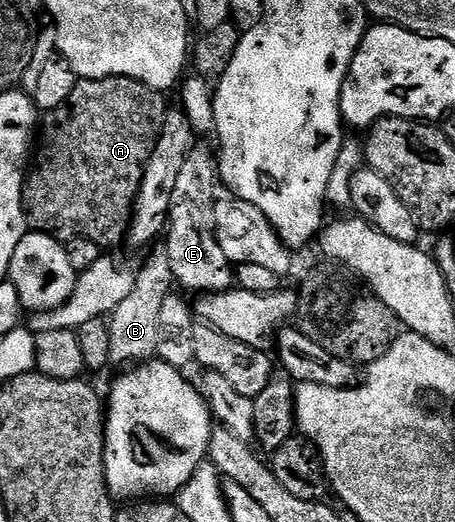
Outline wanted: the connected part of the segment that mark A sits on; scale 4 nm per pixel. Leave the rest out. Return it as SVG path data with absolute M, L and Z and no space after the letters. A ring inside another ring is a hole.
M112 76L111 78L99 78L98 80L78 79L75 90L71 90L71 98L63 102L54 112L44 113L39 124L39 139L35 144L35 155L31 160L31 167L25 177L25 189L21 195L23 210L25 211L26 225L34 232L42 232L55 239L68 242L73 237L91 238L102 250L113 250L117 243L126 239L129 231L129 220L133 216L133 203L137 200L139 186L143 182L143 174L147 170L147 162L155 150L155 142L159 142L159 130L163 130L163 118L167 111L166 97L155 91L151 86L139 82L135 78L123 78Z

